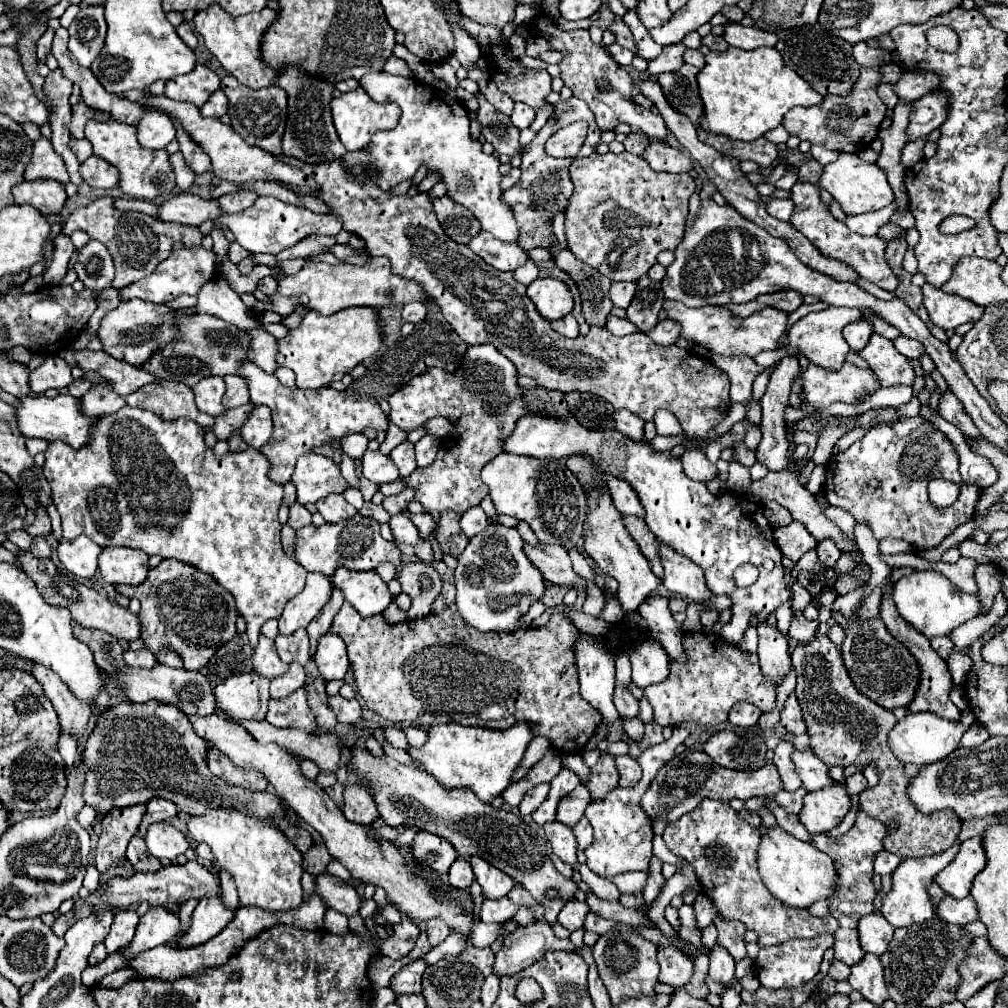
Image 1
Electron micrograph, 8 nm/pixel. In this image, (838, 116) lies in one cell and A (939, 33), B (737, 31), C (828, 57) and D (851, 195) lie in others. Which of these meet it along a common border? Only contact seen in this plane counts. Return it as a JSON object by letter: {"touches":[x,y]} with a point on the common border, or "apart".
{"A":"apart","B":"apart","C":{"touches":[850,90]},"D":{"touches":[847,152]}}

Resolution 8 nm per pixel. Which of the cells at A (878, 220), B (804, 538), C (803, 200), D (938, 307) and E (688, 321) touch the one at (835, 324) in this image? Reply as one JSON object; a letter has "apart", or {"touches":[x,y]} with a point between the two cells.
{"A":"apart","B":"apart","C":"apart","D":"apart","E":{"touches":[763,351]}}

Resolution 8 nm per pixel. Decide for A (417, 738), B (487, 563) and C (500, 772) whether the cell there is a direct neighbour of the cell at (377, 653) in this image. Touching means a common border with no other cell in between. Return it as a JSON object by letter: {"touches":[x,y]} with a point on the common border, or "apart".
{"A":{"touches":[416,726]},"B":{"touches":[476,628]},"C":{"touches":[484,727]}}

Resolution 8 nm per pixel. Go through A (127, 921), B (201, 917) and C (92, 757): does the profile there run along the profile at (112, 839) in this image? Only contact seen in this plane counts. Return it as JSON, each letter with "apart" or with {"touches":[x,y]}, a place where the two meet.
{"A":"apart","B":"apart","C":{"touches":[123,807]}}

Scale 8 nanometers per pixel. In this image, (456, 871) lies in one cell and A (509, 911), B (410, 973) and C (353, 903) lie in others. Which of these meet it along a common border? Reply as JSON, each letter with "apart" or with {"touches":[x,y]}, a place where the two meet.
{"A":"apart","B":"apart","C":"apart"}

